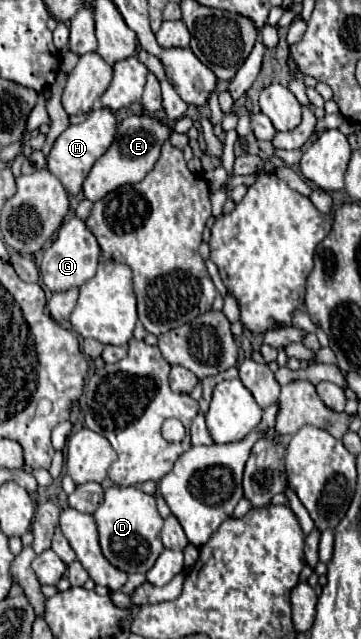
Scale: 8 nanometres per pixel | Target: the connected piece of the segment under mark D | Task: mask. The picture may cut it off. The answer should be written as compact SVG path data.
M109 487L99 509L93 513L99 527L99 545L105 559L125 573L147 573L163 551L161 527L163 519L157 511L153 495L135 487Z

